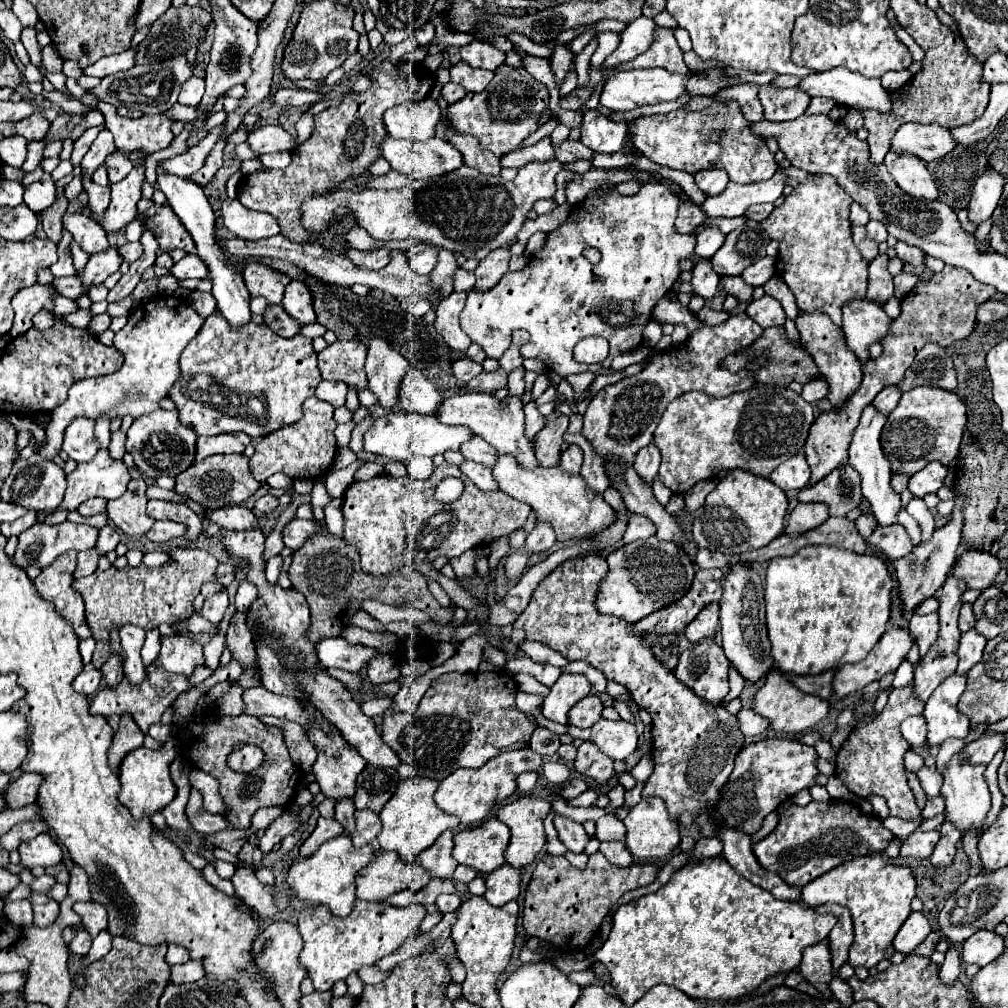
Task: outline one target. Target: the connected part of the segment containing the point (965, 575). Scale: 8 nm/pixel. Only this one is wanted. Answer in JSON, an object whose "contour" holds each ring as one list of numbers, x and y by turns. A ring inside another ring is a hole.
{"contour":[[969,549,965,555,961,555,953,567,953,573,961,579,965,579,969,589,987,589,993,585,997,573,1001,571,1001,561,979,549]]}

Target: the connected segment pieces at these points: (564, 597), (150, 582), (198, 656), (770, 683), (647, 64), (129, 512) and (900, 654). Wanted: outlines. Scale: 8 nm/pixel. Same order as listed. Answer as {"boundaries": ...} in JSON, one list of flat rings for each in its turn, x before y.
{"boundaries":[[[599,555,565,561,537,585,531,603,513,627,523,629,527,641,545,643,567,661,587,661,591,667,603,671,609,681,625,685,635,697,635,703,651,715,651,759,655,769,643,795,661,797,673,819,679,819,685,811,697,815,701,809,713,809,745,741,737,715,731,715,723,705,701,699,675,679,673,671,655,659,649,641,633,633,631,623,601,615,597,607,593,607,607,569,607,561]],[[173,549,171,551,173,561,163,567,125,567,115,569,113,565,107,571,95,571,89,577,81,577,73,581,73,589,81,593,85,601,85,617,87,625,93,631,93,639,97,641,95,653,93,653,93,665,97,669,103,667,103,663,109,659,109,629,121,627,125,623,143,627,143,629,157,629,161,623,173,625,177,619,189,619,193,615,193,599,199,593,201,585,205,581,223,584,228,587,235,579,235,573,223,577,215,575,217,559,201,549]],[[161,635,161,653,155,659,157,667,171,673,185,673,191,677,197,665,203,665,203,645,187,635]],[[773,669,767,679,765,679,765,685,757,691,755,695,755,703,753,703,753,711,757,711,759,715,767,717,771,721,771,727,773,731,779,731,781,733,801,733,809,727,813,727,815,723,819,723,827,711,829,711,829,701,817,697,817,695,809,695,809,693,803,693,799,691,789,679,787,675,783,675,781,671]],[[655,27,653,43,645,53,637,55,635,59,631,59,627,63,616,65,618,71,655,67,663,67,673,73,689,73,689,69,683,61,683,51,679,49,671,29]],[[131,479,127,491,119,499,107,503,107,515,115,523,115,527,125,531,129,537,145,537,151,525,155,523,145,513,147,501,149,499,147,499,145,481]],[[891,627,877,647,859,663,851,663,841,667,835,673,833,689,839,699,861,691,865,685,879,681,887,673,895,673,897,667,907,659,907,653,913,645,913,637,909,629]]]}

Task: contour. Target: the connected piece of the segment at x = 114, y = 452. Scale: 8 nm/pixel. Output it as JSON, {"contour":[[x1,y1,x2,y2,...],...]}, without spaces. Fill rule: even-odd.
{"contour":[[117,431,117,433,111,433,111,443,107,447,111,459,115,461,123,461,123,455,127,453,125,451,125,433,123,431]]}

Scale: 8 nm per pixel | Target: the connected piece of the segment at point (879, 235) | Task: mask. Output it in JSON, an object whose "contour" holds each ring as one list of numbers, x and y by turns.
{"contour":[[873,219,867,223,867,233,869,233,869,237,871,237,871,239,875,239,877,243,881,243,881,241,885,241,885,239,887,239,885,225,883,225,883,223,877,223,877,221,873,221]]}

